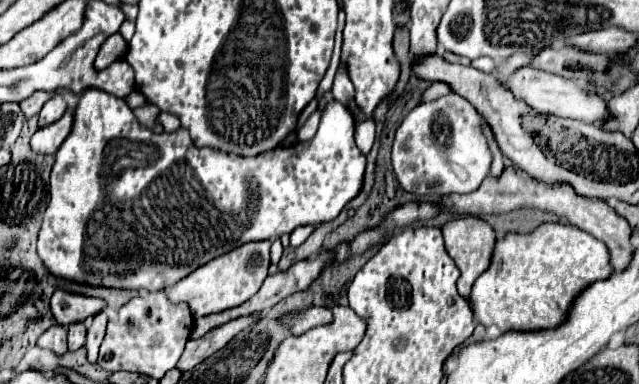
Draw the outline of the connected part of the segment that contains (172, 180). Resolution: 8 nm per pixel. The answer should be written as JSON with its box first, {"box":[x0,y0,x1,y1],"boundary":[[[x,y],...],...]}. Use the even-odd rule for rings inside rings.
{"box":[38,88,366,290],"boundary":[[[86,88],[80,94],[78,106],[74,110],[72,132],[68,134],[68,138],[64,140],[64,144],[56,152],[56,162],[54,162],[52,174],[50,174],[50,202],[44,212],[44,220],[42,220],[42,228],[40,228],[40,236],[38,236],[38,254],[40,254],[42,262],[46,264],[46,268],[58,278],[78,280],[78,282],[86,282],[92,286],[112,286],[112,288],[134,288],[134,290],[168,288],[168,286],[176,284],[176,280],[188,276],[194,268],[210,262],[212,258],[216,258],[220,254],[230,252],[238,244],[246,244],[252,240],[270,240],[270,238],[276,238],[282,234],[290,234],[294,228],[304,226],[304,224],[322,224],[322,222],[334,220],[340,214],[340,210],[346,206],[346,202],[358,194],[358,190],[362,186],[364,168],[366,168],[366,156],[358,150],[358,146],[354,142],[354,118],[348,112],[348,108],[342,102],[338,102],[336,98],[326,104],[326,108],[322,112],[320,128],[312,140],[298,142],[298,144],[292,144],[286,148],[278,146],[278,148],[268,150],[264,154],[258,154],[254,158],[244,158],[244,156],[230,156],[230,154],[224,154],[224,152],[218,152],[212,148],[196,148],[184,128],[178,128],[172,134],[166,134],[166,132],[154,134],[144,126],[140,130],[136,116],[132,114],[132,110],[126,106],[126,102],[122,98],[100,92],[98,88]]]}

